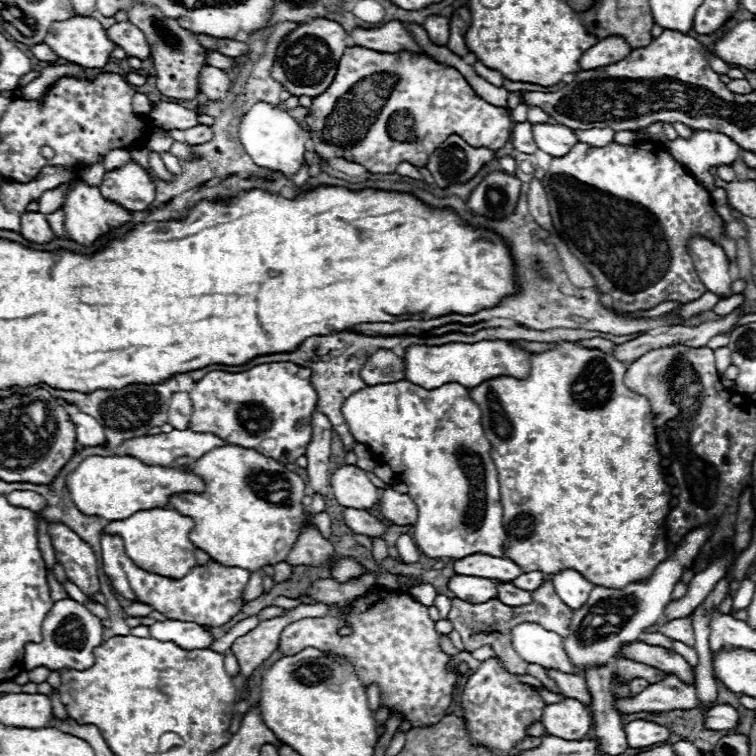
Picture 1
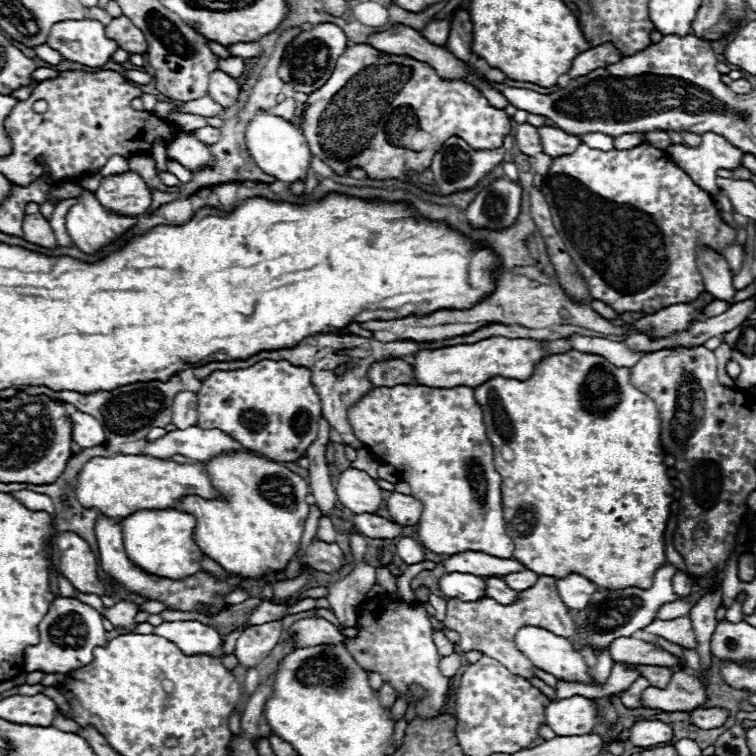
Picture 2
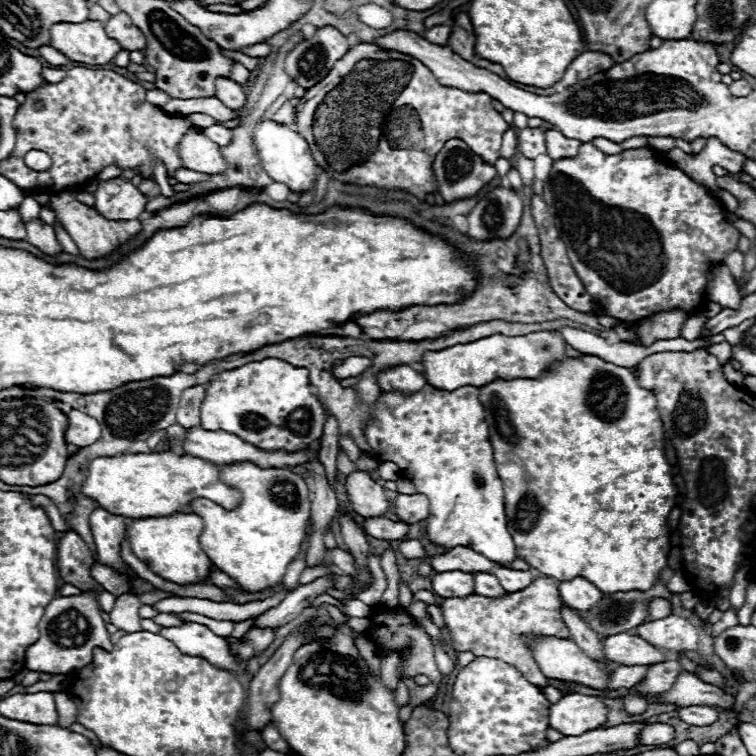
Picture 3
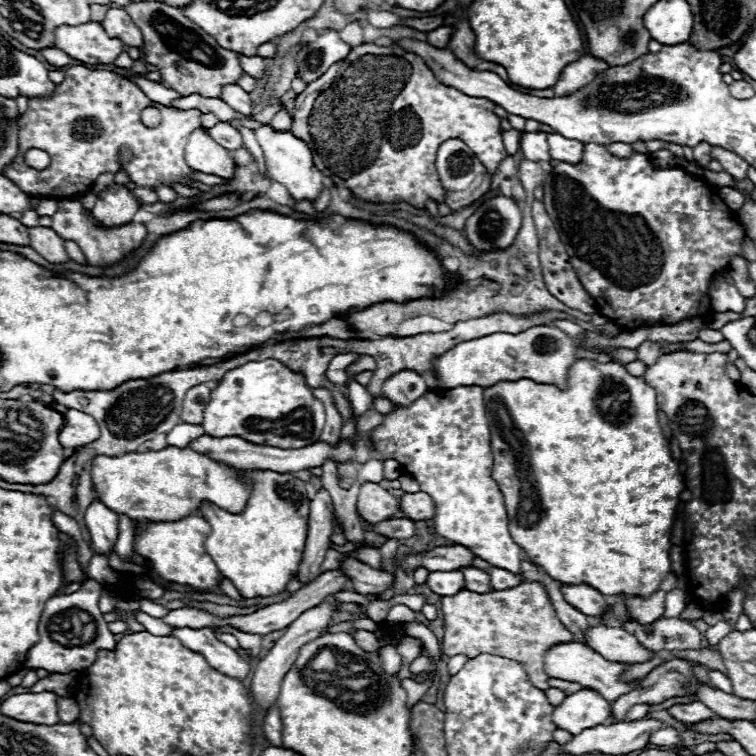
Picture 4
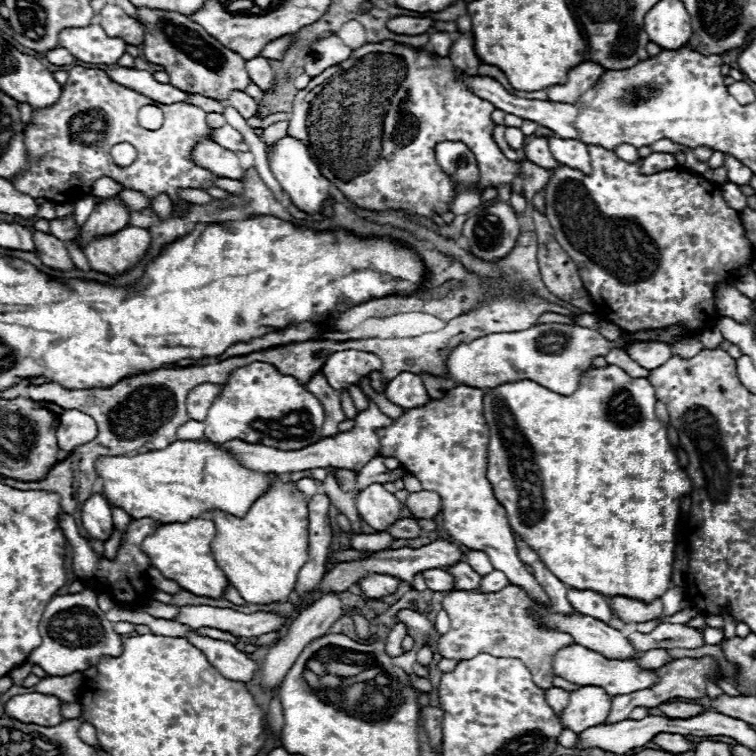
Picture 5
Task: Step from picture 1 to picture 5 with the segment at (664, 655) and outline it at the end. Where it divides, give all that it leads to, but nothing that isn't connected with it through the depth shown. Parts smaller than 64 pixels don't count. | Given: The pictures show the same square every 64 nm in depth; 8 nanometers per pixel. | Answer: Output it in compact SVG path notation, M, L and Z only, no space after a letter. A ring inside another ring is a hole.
M550 612L548 616L542 618L542 626L568 632L576 644L584 648L592 648L608 658L636 656L636 650L620 630L590 616L582 616L582 614L560 616L558 612Z

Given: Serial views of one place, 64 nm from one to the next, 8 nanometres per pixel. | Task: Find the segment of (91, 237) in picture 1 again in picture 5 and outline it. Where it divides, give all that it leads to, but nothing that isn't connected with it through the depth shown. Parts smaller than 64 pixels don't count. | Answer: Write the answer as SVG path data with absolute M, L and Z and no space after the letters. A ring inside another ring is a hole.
M72 216L66 220L50 220L50 234L60 238L60 240L72 240L78 234L80 228L74 228L74 220ZM126 226L112 236L92 240L84 248L84 254L96 272L116 278L142 260L150 242L152 238L148 230Z

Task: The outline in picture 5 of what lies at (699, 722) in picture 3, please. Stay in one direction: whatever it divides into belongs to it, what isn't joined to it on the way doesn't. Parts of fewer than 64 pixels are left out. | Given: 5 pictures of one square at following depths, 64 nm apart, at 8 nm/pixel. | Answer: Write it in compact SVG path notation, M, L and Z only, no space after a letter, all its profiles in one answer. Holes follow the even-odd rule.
M664 702L658 706L658 710L662 710L668 718L690 718L704 712L702 706L688 704L688 702Z

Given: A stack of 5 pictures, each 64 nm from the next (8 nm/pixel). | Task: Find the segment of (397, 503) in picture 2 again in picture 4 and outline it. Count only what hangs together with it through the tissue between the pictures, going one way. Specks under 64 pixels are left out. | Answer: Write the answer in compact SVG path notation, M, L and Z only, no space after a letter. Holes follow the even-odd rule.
M414 492L414 494L404 494L400 498L400 510L406 514L406 518L430 520L436 512L436 504L432 496L428 496L426 492Z

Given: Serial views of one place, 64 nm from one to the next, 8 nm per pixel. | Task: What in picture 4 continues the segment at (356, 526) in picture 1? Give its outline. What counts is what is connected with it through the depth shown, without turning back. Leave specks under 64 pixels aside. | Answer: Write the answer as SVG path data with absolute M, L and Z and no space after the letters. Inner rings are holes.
M394 518L394 520L384 520L378 526L374 526L374 530L386 538L412 538L416 534L416 526L414 520L408 518Z

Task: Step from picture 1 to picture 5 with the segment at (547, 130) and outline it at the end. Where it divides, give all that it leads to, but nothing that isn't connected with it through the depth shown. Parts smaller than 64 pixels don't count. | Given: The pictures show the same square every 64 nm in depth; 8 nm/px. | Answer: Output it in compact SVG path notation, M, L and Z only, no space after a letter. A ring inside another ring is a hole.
M550 138L550 152L552 156L570 168L576 168L584 174L592 172L590 168L590 156L588 156L588 146L580 144L580 140L564 140L564 138Z

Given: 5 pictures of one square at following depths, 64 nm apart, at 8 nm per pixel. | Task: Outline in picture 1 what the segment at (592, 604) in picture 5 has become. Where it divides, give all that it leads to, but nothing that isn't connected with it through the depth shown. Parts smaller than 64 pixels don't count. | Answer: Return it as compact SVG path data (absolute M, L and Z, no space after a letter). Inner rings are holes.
M564 570L560 574L552 576L556 594L564 600L564 604L568 604L568 608L576 610L584 606L584 600L588 600L594 584L588 582L580 572L576 570Z

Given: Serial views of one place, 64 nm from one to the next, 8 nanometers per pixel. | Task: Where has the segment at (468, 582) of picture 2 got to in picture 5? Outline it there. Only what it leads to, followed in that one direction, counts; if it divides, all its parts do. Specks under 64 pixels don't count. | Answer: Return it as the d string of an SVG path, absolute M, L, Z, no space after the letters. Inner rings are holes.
M434 568L434 570L424 570L422 572L424 580L426 580L426 586L434 592L448 592L452 590L452 582L454 578L446 572L446 570L440 570L440 568Z

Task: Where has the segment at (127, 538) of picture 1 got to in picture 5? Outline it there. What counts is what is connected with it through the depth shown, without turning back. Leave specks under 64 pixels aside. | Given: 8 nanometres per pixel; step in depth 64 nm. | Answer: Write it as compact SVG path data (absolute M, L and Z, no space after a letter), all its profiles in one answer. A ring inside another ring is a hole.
M194 518L188 522L174 522L160 526L152 536L148 536L142 544L142 550L152 558L154 568L158 568L166 578L178 582L184 590L206 596L206 598L222 598L224 590L230 586L226 574L218 568L212 556L212 540L216 536L216 526L212 520Z

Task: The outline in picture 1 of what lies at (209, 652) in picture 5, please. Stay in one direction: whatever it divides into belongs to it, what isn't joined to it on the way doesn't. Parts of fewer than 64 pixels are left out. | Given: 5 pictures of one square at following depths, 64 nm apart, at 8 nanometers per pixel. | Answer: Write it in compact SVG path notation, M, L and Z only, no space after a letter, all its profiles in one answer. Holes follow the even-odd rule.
M164 620L154 622L150 626L150 636L158 640L172 640L180 644L180 648L210 648L214 644L214 636L196 622L182 622L182 620Z

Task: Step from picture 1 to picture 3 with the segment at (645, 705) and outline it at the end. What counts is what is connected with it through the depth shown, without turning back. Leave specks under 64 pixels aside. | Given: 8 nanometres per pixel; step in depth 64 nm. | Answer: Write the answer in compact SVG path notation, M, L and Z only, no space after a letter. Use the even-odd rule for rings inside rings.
M682 672L680 678L676 680L674 688L666 694L662 694L656 702L674 702L678 706L712 706L712 708L722 708L722 710L734 710L736 702L730 694L722 692L720 688L702 682L690 672Z

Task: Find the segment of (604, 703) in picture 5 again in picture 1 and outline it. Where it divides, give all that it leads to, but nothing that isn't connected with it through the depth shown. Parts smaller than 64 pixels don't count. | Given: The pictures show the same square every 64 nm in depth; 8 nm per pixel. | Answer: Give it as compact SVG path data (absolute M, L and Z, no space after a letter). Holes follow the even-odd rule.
M566 698L562 702L544 706L540 722L552 736L580 740L588 734L592 726L592 712L590 706L582 704L580 700Z

